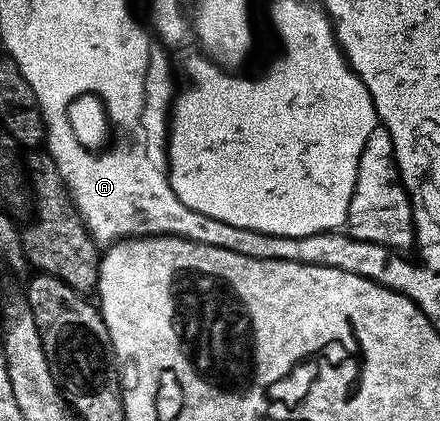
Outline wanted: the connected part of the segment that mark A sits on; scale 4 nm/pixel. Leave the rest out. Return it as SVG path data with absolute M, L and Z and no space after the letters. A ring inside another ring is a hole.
M91 92L88 94L80 94L75 96L72 100L72 104L67 108L68 112L68 120L70 121L67 126L64 126L64 118L62 116L56 116L56 118L52 118L52 114L48 114L45 112L46 108L40 108L40 112L42 113L42 119L46 121L46 136L44 139L44 149L47 154L52 156L52 160L56 164L56 168L60 168L60 176L64 176L64 184L70 190L70 199L74 201L75 208L80 212L80 216L86 222L86 227L88 228L88 232L92 237L94 237L94 241L99 244L109 244L111 242L117 242L120 238L148 238L151 234L175 234L176 236L180 236L181 238L190 238L193 242L203 242L204 244L212 244L213 246L218 246L220 244L224 244L224 248L228 248L229 250L235 250L236 244L232 244L232 240L228 240L226 238L226 232L228 232L229 225L228 224L215 224L215 222L206 221L206 219L202 219L198 213L188 212L188 209L181 209L180 204L182 203L180 200L176 200L176 196L166 185L166 181L168 181L168 170L167 168L160 168L156 162L142 162L140 158L125 158L124 150L122 146L116 145L111 148L111 150L102 150L101 153L94 152L97 151L97 146L102 146L106 142L106 137L110 134L110 126L112 127L112 119L110 115L107 113L107 103L103 101L101 97L98 96L97 93ZM87 150L91 151L90 153L90 162L84 158L84 152Z

